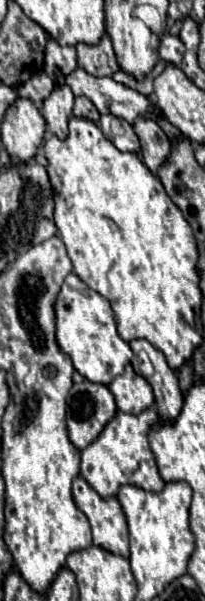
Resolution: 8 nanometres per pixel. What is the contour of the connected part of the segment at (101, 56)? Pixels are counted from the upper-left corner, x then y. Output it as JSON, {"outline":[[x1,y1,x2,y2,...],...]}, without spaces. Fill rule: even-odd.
{"outline":[[107,33,101,37,97,45,79,43,77,61,79,61,79,67,83,67,87,73,95,77,111,77,119,69,117,57,115,57,115,51]]}

